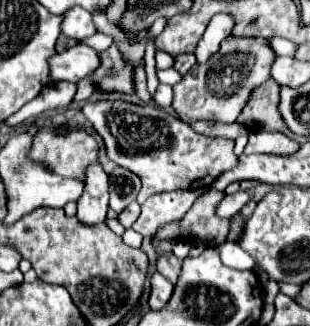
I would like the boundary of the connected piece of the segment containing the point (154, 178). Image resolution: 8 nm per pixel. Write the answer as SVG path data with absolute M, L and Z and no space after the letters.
M96 101L86 103L82 113L94 125L96 133L102 135L108 157L142 179L142 189L136 199L140 205L154 193L210 187L224 171L238 163L232 139L200 135L154 103L132 105L124 101Z

